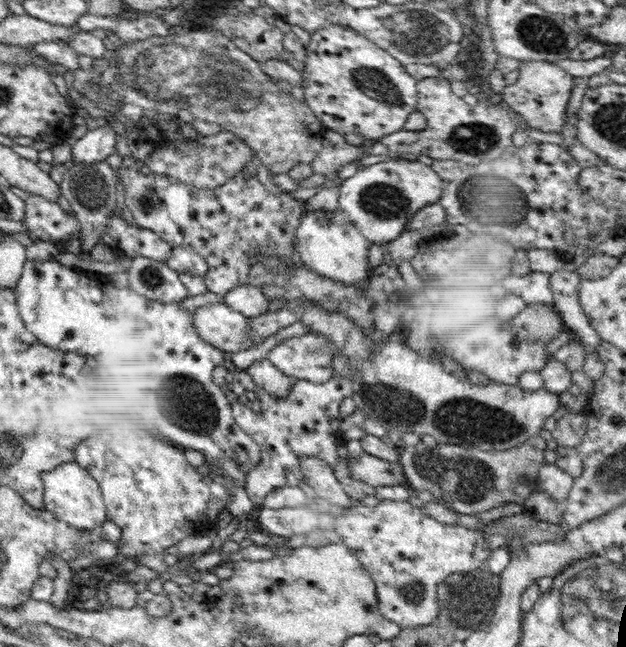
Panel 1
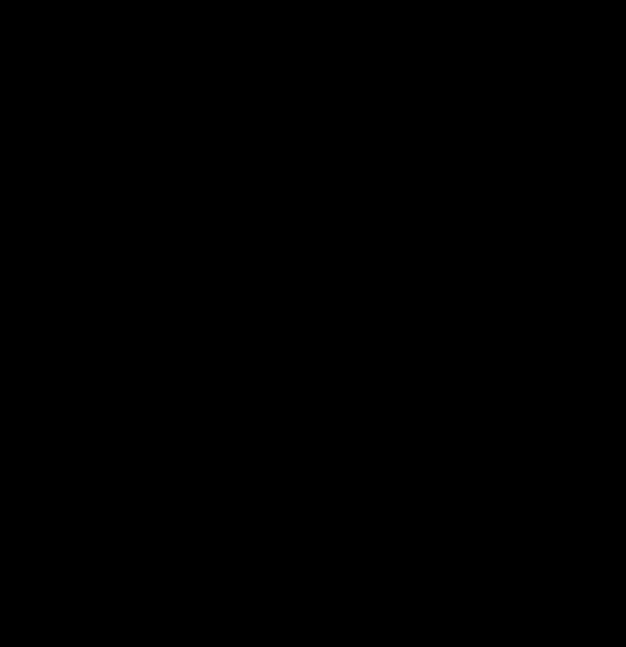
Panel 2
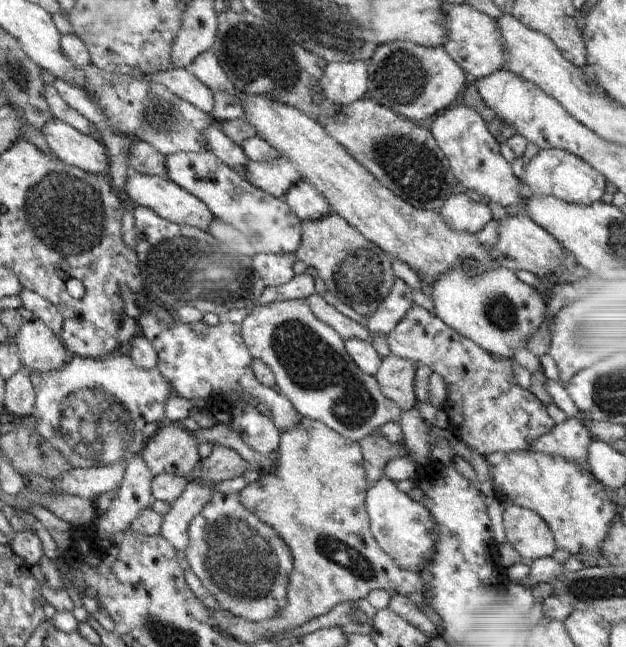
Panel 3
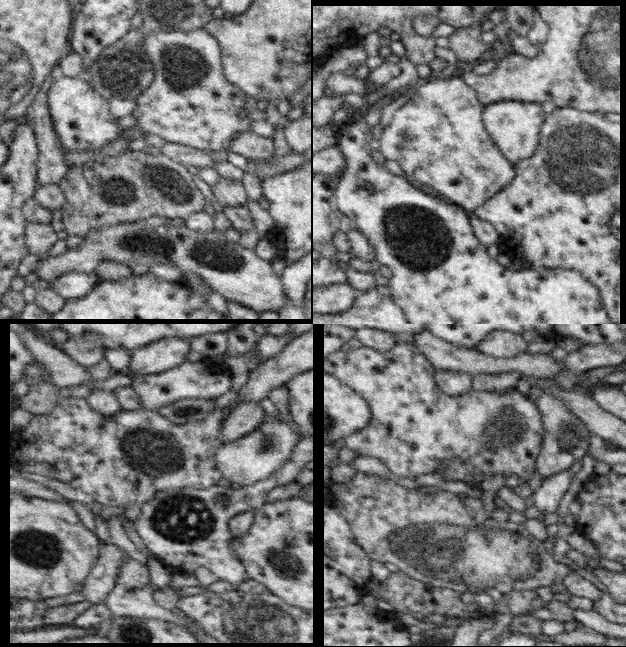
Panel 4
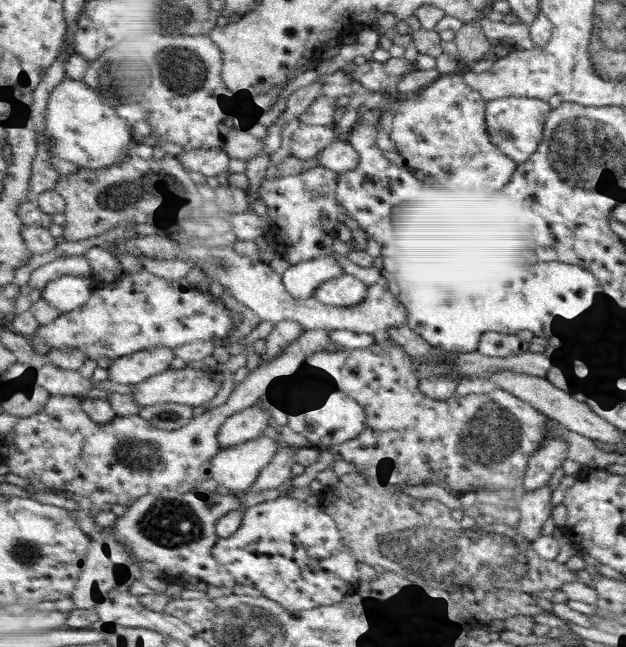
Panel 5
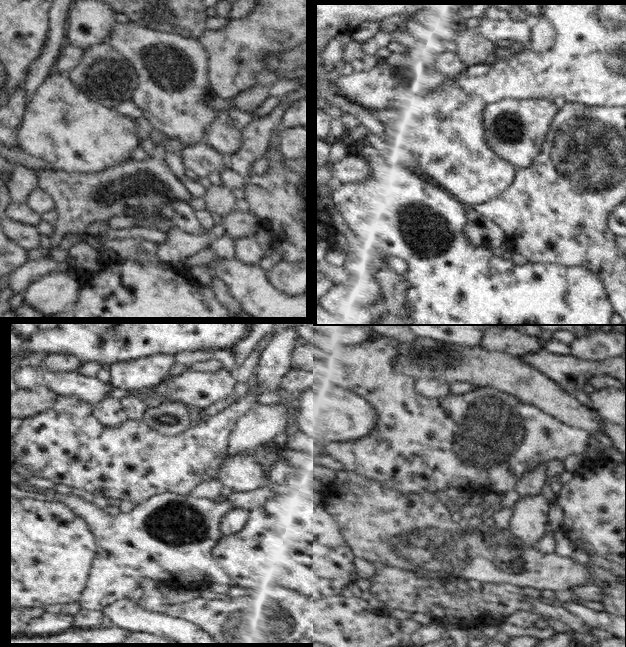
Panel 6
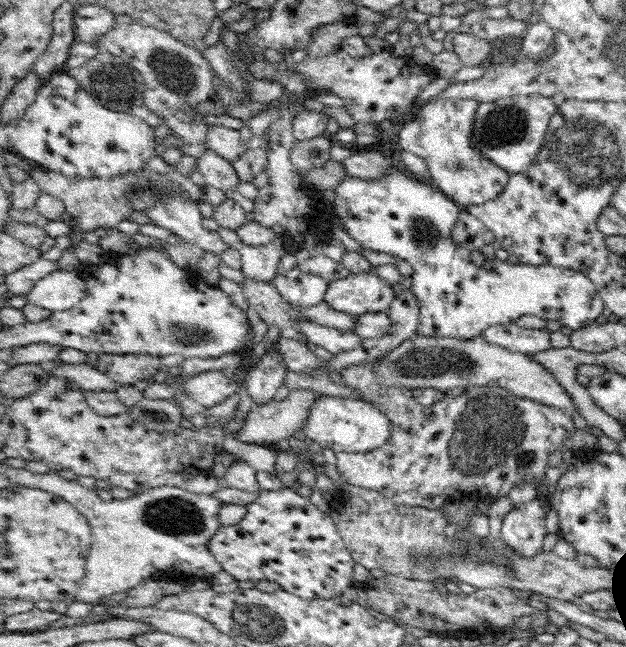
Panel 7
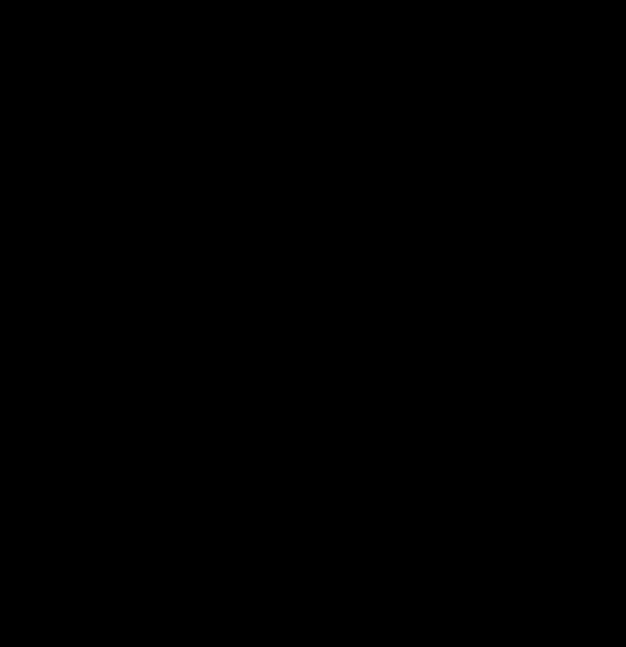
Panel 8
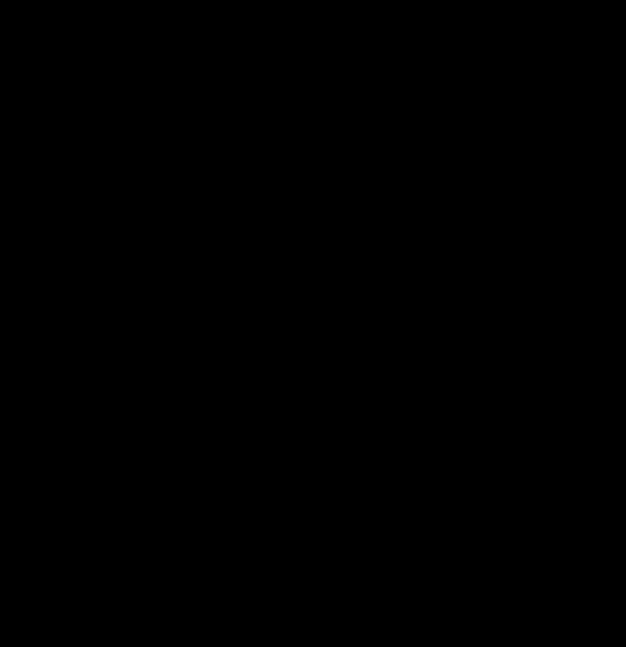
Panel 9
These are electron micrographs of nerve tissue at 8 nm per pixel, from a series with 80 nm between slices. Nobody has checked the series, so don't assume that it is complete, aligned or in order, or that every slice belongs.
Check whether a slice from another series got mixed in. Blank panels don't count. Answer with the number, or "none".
3

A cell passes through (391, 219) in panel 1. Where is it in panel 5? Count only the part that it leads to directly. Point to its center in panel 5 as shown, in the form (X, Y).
(238, 468)

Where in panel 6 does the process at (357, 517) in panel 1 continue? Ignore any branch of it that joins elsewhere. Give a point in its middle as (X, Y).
(173, 69)

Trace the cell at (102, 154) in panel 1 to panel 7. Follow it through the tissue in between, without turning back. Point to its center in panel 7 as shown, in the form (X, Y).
(524, 528)

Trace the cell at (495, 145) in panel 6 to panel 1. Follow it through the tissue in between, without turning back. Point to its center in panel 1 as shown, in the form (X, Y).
(70, 493)

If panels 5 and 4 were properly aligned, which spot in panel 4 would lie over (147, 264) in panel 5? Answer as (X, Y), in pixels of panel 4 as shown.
(144, 259)

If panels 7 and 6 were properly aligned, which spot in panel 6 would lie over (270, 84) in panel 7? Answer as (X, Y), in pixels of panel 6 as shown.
(259, 75)

